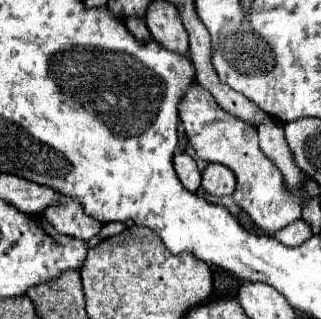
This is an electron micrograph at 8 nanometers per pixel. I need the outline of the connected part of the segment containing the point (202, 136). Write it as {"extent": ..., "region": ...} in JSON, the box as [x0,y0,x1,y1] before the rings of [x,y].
{"extent":[179,83,301,235],"region":[[[199,83],[185,93],[185,97],[179,105],[179,119],[185,127],[187,141],[195,149],[197,157],[201,157],[203,161],[209,161],[209,163],[221,163],[235,173],[237,189],[235,189],[233,199],[245,213],[249,213],[249,217],[261,229],[265,229],[271,235],[277,229],[281,229],[301,217],[301,199],[285,195],[283,177],[281,177],[279,169],[261,153],[261,149],[257,145],[257,129],[255,127],[221,111],[221,107],[215,103],[213,95],[209,95],[209,91],[205,91]]]}

